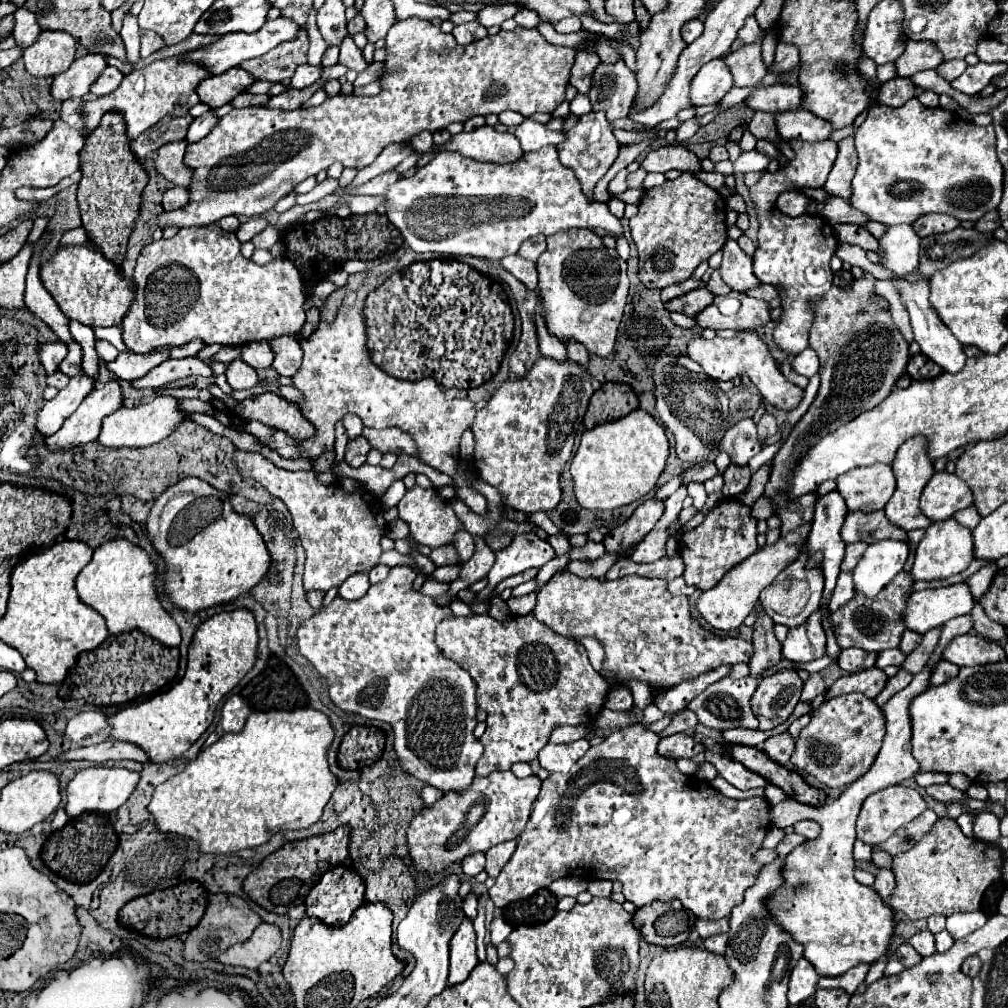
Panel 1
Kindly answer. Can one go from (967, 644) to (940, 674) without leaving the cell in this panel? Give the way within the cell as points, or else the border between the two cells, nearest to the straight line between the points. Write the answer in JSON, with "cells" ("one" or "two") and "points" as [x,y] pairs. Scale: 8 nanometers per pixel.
{"cells":"two","points":[[943,660],[950,661],[951,663],[954,663],[955,665],[957,665],[957,667],[960,668]]}

